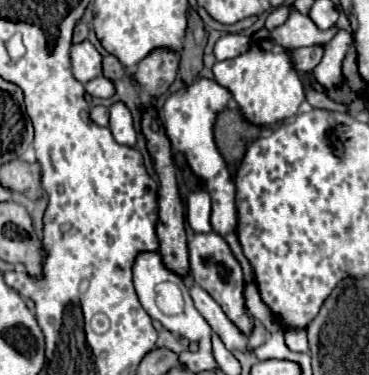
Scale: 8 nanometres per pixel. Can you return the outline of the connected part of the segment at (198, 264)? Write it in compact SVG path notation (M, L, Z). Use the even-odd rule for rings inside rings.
M197 233L193 237L193 241L189 241L189 265L191 265L191 275L193 281L207 289L207 293L219 303L219 307L223 309L223 313L231 319L231 323L245 335L249 337L253 327L255 327L255 319L247 313L245 307L245 279L243 279L243 271L239 261L235 259L235 255L231 253L227 241L219 235L219 233Z

